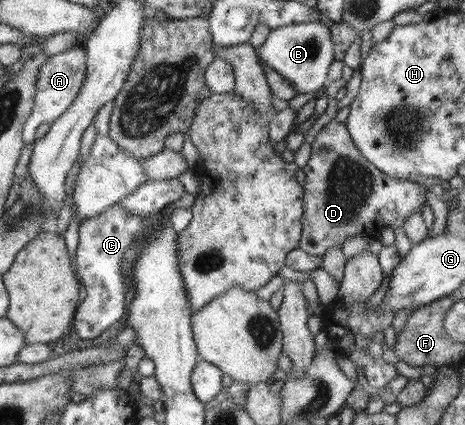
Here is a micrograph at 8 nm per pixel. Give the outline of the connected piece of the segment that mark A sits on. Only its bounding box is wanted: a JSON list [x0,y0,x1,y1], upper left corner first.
[23,44,86,144]

